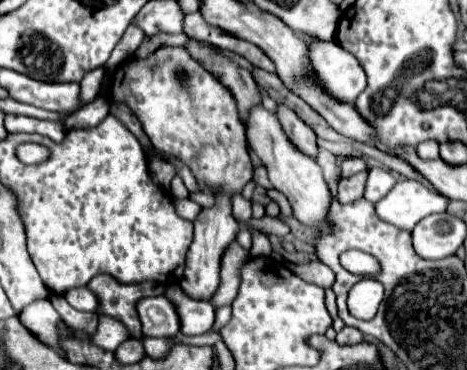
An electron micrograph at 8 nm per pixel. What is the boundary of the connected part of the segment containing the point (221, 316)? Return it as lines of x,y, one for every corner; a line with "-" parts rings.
225,305
225,307
219,307
216,309
216,317
213,325
213,329
211,329
211,333
217,333
220,329
225,326
231,319
231,307
229,305

